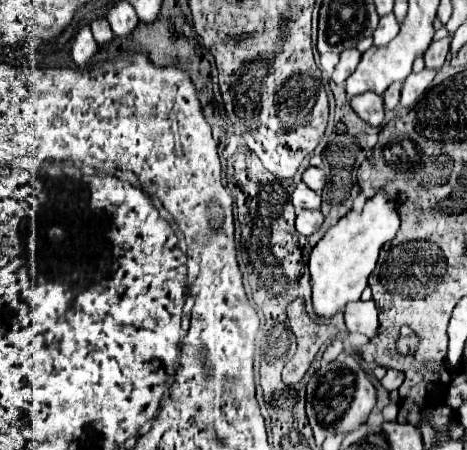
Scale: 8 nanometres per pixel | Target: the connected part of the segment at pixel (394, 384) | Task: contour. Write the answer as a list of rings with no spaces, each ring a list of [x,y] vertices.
[[[389,368],[389,370],[387,370],[387,374],[385,374],[385,378],[381,380],[381,384],[383,384],[383,386],[385,386],[387,390],[389,390],[389,392],[391,392],[391,390],[397,390],[401,386],[403,381],[403,372],[393,368]]]

